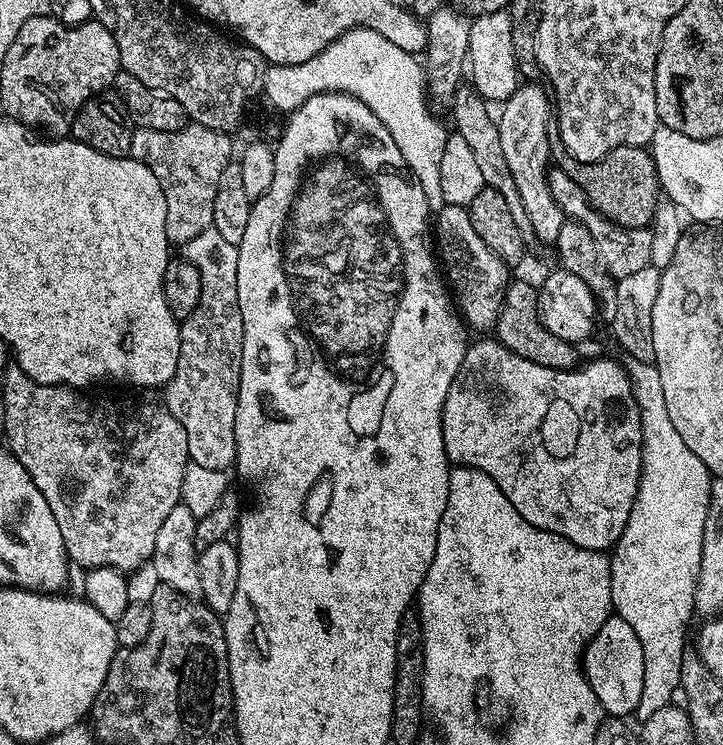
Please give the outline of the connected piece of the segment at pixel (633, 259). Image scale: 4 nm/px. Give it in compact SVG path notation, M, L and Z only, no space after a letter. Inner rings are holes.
M558 166L549 167L548 185L550 194L554 194L554 202L563 210L565 217L579 220L588 228L588 235L596 246L596 253L600 255L600 263L612 275L612 278L621 280L626 274L634 274L634 270L642 270L652 263L650 258L650 246L652 245L652 233L648 228L623 228L608 220L597 212L584 197L584 191L569 178Z

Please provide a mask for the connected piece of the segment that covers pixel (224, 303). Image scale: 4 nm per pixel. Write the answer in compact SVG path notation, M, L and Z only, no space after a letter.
M214 227L202 230L190 242L182 245L183 259L194 262L198 275L202 278L202 298L194 314L180 325L180 349L178 366L172 379L166 385L168 393L162 396L170 414L182 422L186 430L188 459L206 470L228 470L236 463L236 443L234 442L234 414L238 410L238 386L242 370L242 310L238 310L238 247L226 242Z

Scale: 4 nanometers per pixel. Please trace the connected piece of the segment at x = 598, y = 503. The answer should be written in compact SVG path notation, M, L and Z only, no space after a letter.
M493 343L492 348L492 384L496 389L492 392L492 404L476 388L463 388L460 382L452 385L446 394L446 402L442 410L442 442L453 465L482 470L506 494L510 506L518 510L518 514L526 518L526 522L538 530L553 532L563 536L574 546L607 553L615 548L622 530L626 530L626 518L630 518L630 510L634 506L634 498L638 494L638 482L642 470L642 422L638 414L638 406L634 402L634 390L630 386L630 378L624 373L623 363L612 360L592 360L589 364L581 363L574 368L558 370L547 368L538 362L530 362L517 352L512 352L504 344Z

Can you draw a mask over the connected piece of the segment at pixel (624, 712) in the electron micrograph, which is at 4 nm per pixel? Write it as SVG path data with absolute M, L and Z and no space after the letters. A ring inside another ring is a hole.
M618 615L609 616L598 634L594 634L594 638L584 645L582 671L590 690L594 690L601 709L608 716L628 718L635 713L638 698L642 698L642 670L645 667L642 662L642 642L638 642L638 634L634 634L630 622Z

